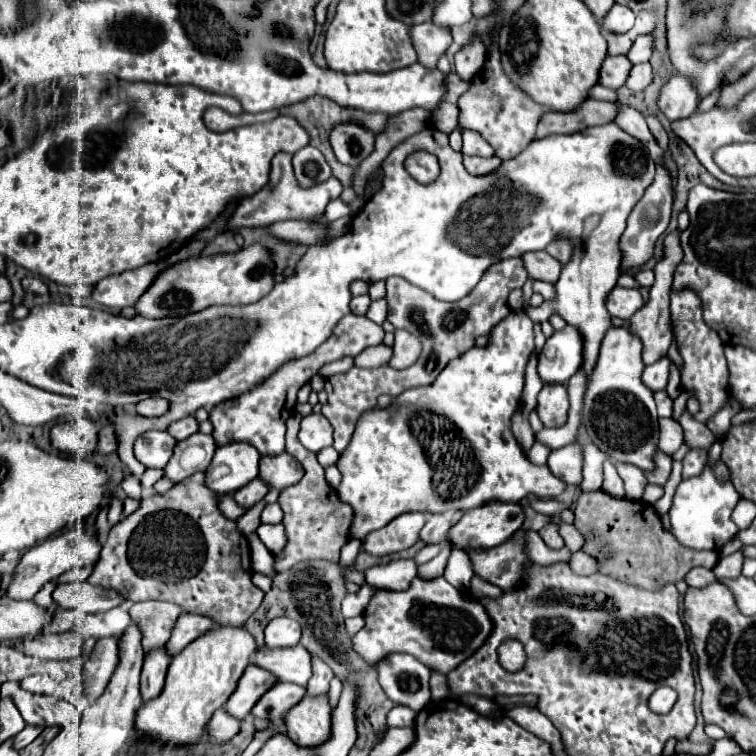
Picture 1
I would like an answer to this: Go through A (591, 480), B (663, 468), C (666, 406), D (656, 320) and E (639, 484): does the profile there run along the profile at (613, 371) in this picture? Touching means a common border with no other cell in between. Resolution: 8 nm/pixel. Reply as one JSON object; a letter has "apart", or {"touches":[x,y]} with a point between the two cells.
{"A":{"touches":[598,448]},"B":{"touches":[653,463]},"C":{"touches":[655,404]},"D":{"touches":[640,343]},"E":{"touches":[630,463]}}

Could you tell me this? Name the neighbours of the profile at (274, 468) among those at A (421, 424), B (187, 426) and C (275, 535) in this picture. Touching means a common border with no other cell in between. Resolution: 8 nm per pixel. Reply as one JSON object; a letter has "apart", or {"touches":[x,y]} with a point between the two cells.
{"A":"apart","B":"apart","C":"apart"}

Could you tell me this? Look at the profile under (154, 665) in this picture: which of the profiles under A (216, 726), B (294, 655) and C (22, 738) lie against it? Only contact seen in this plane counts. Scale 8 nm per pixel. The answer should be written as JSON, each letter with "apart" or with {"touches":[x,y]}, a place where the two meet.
{"A":"apart","B":"apart","C":"apart"}

